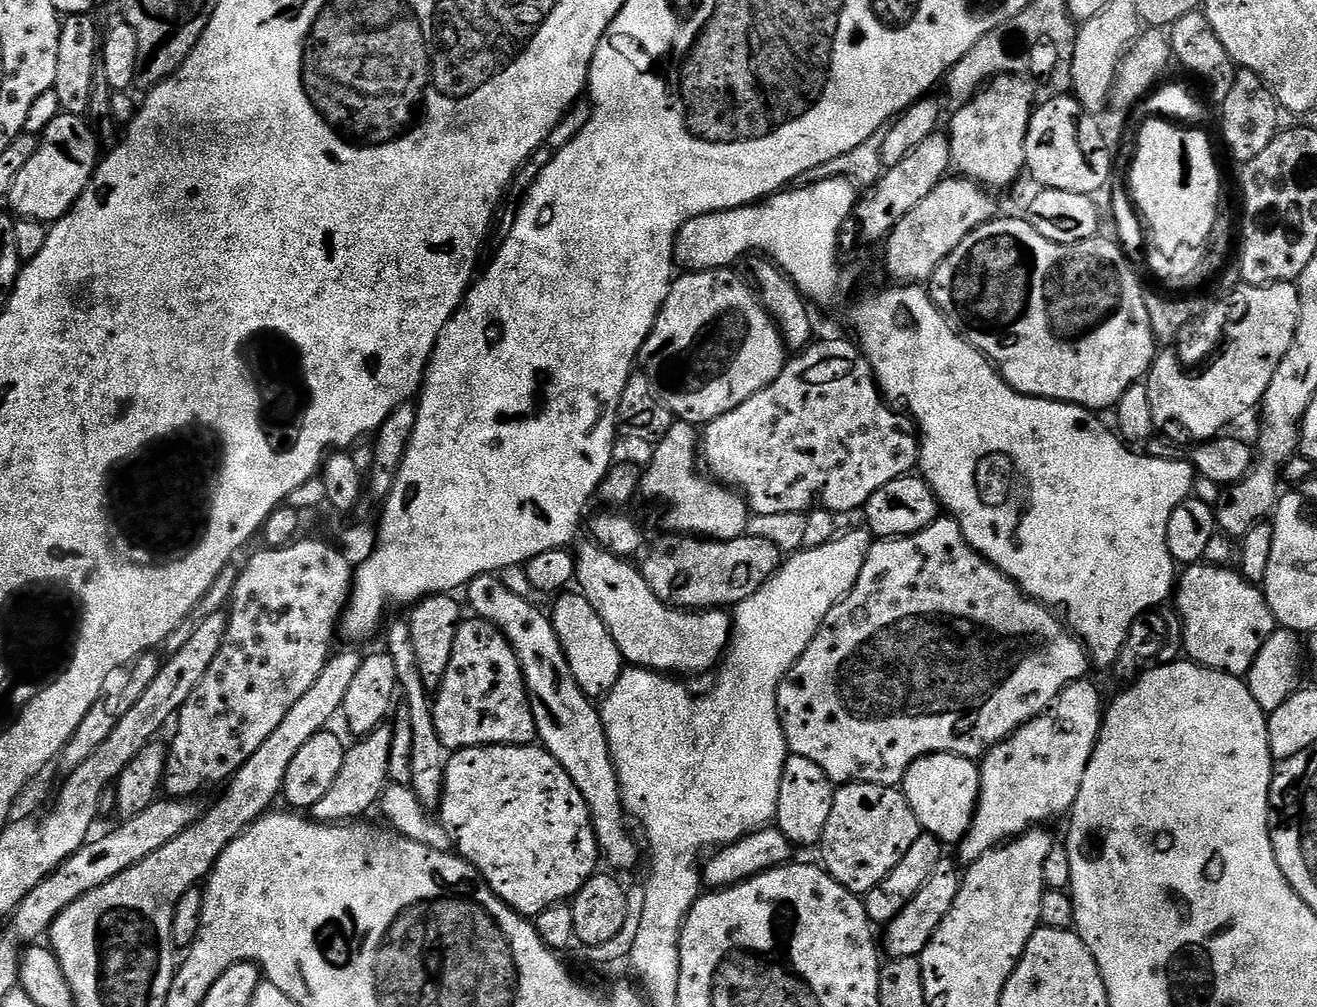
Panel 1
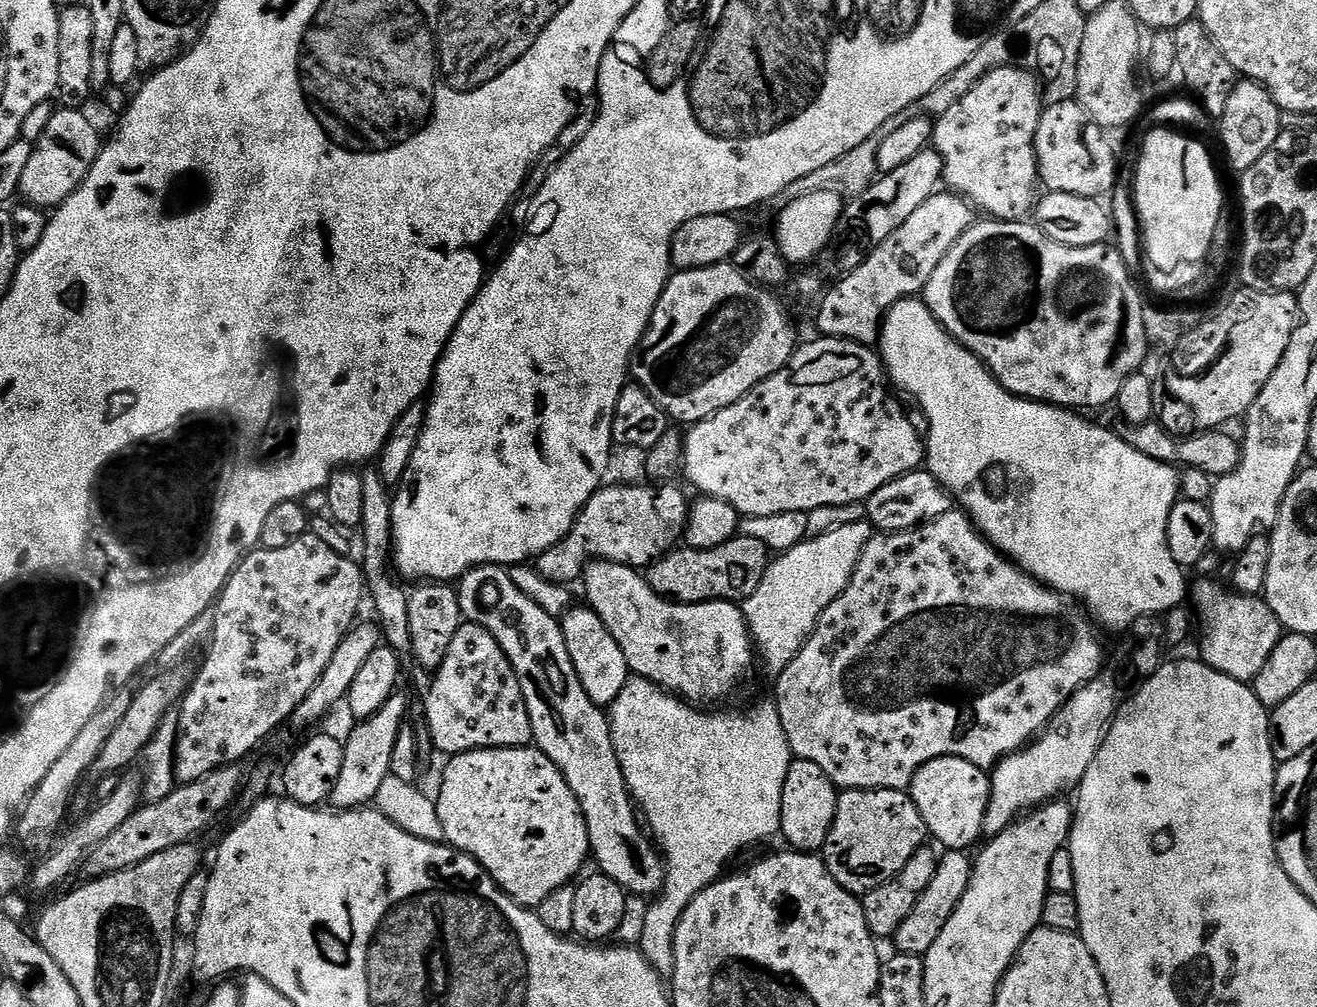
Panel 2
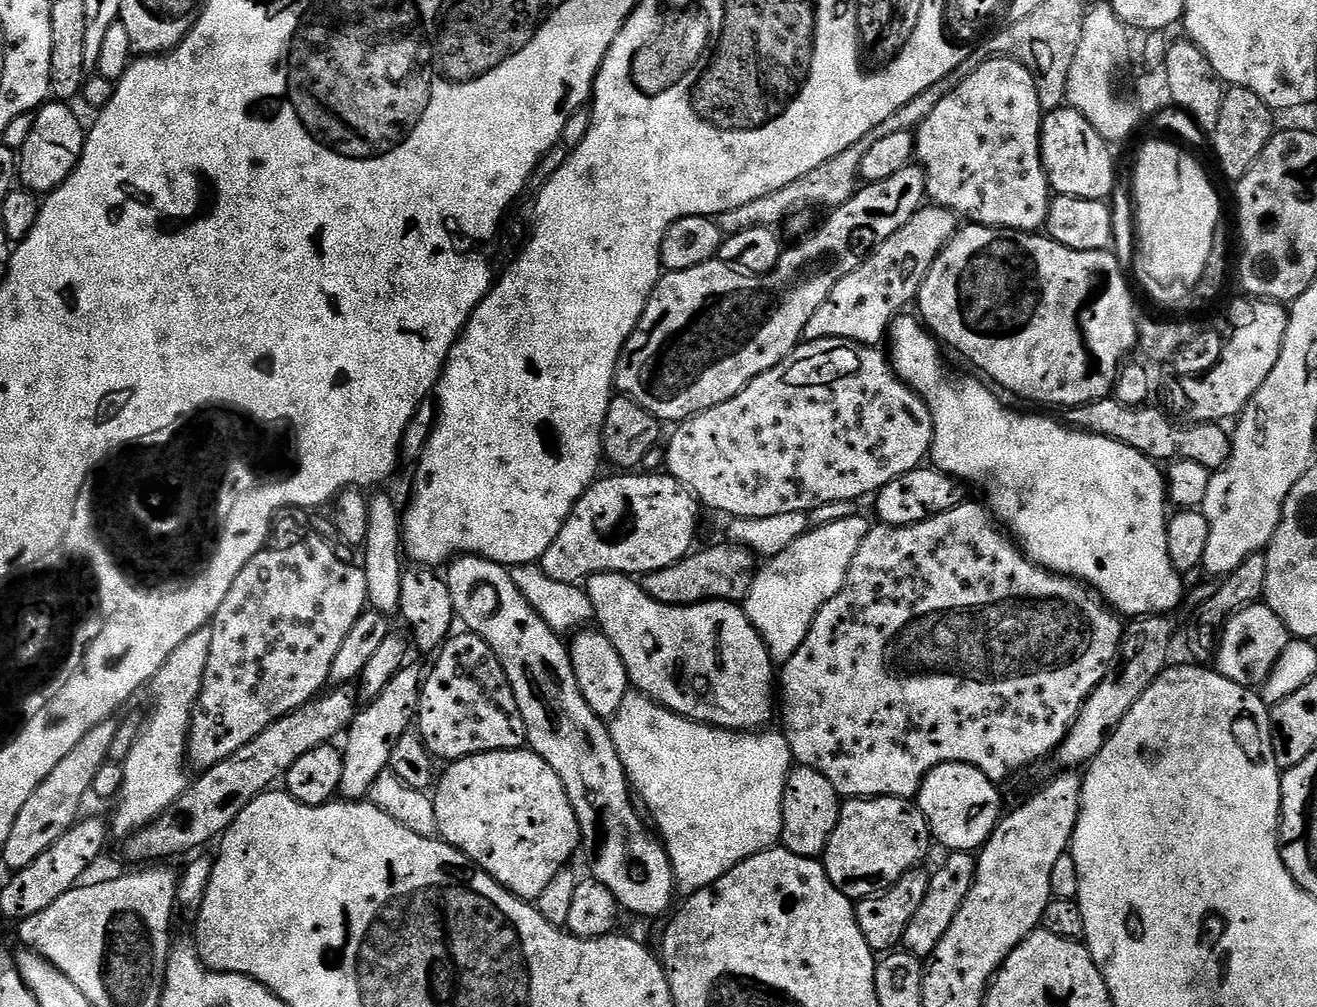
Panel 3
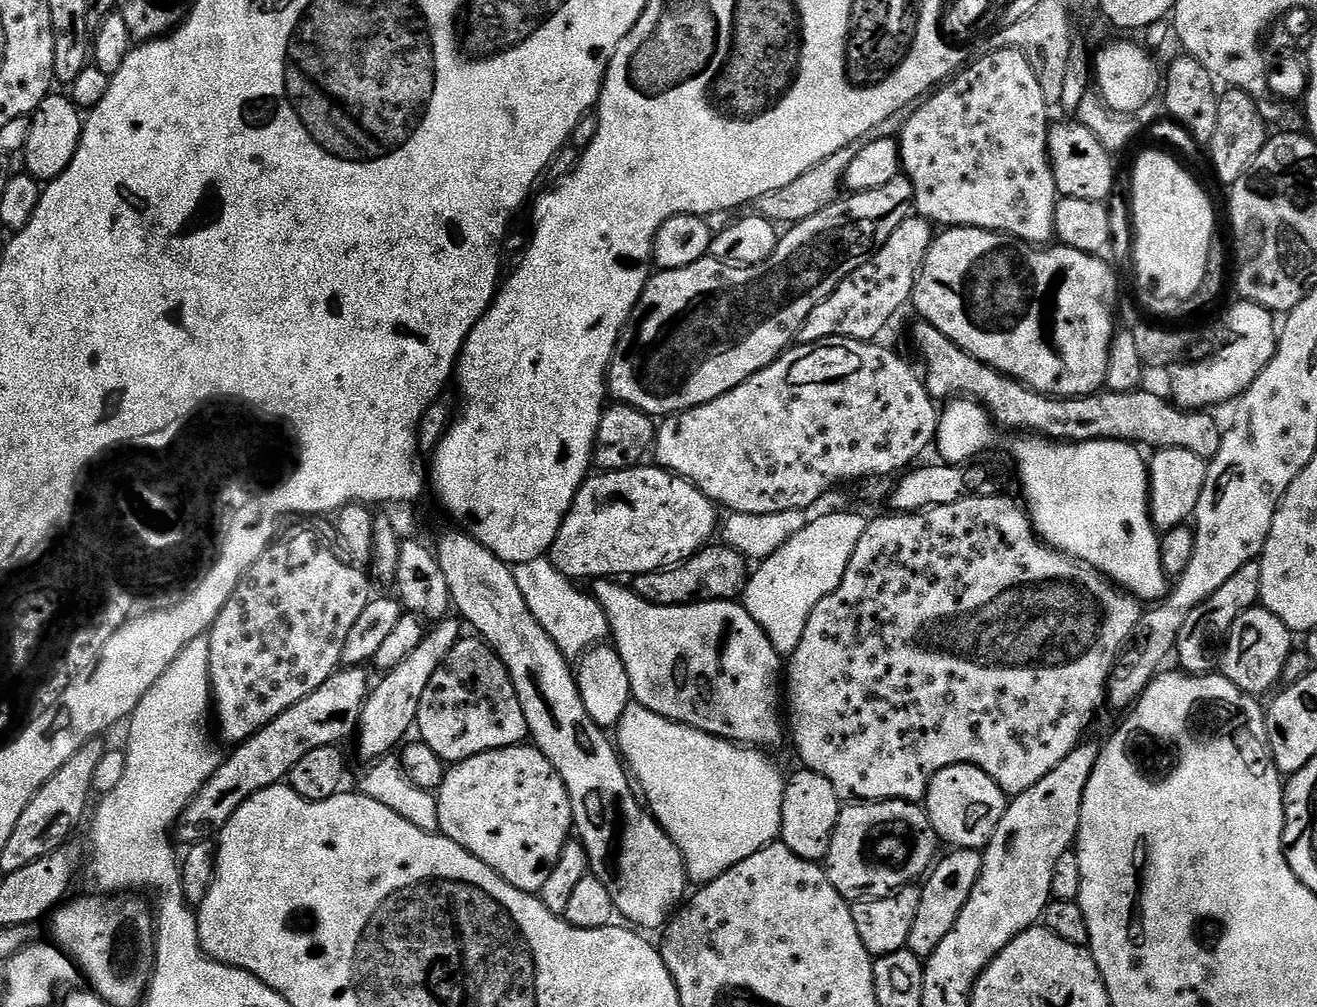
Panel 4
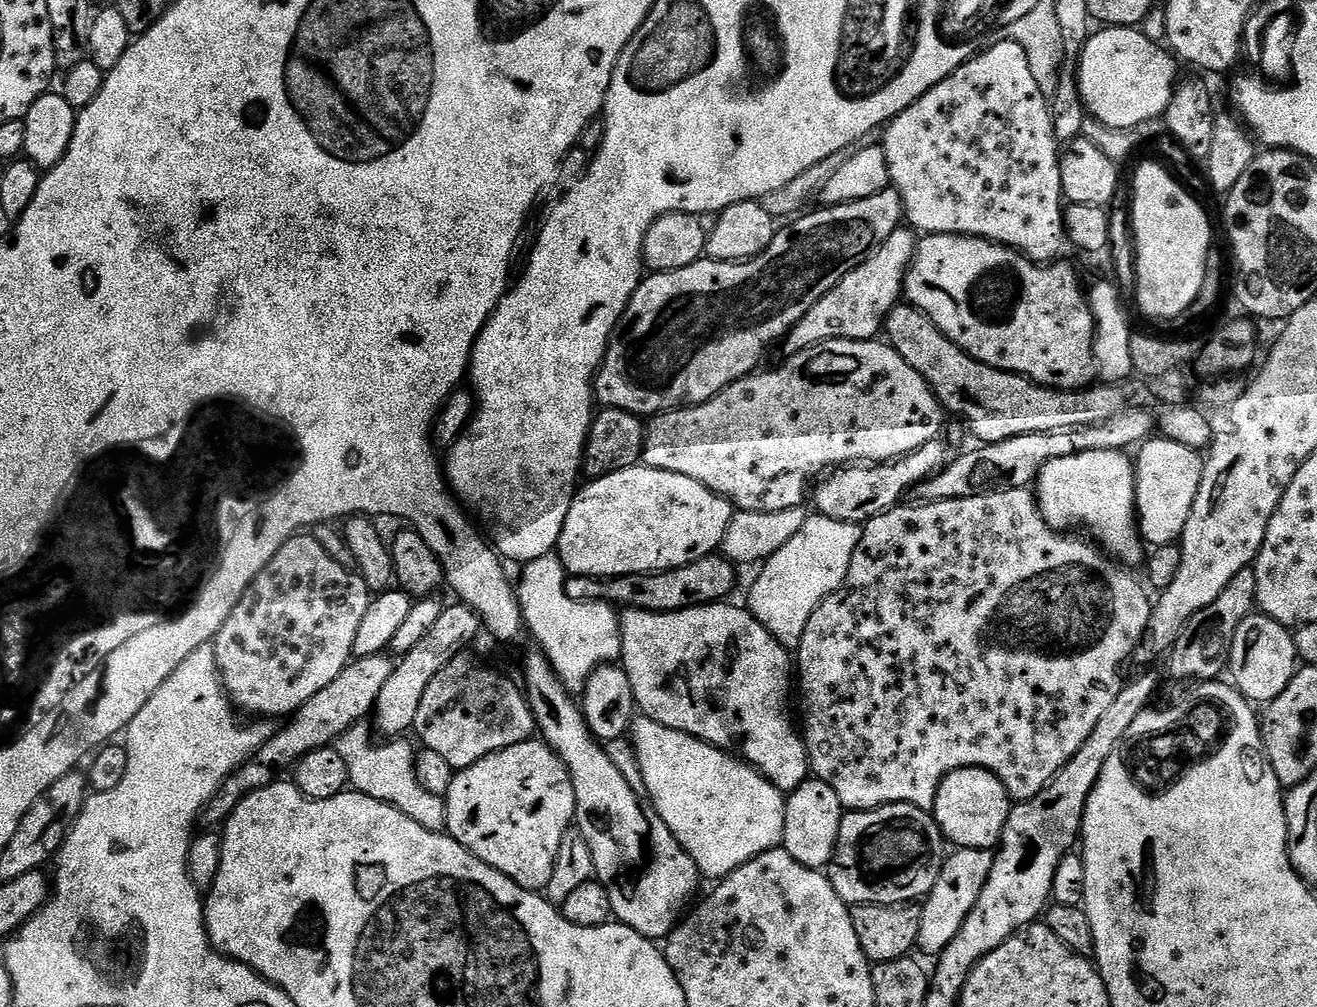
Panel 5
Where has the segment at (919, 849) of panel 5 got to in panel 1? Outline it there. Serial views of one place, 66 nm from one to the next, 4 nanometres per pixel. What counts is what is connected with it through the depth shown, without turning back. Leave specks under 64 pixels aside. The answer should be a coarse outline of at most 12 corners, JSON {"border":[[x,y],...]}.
{"border":[[899,787],[835,789],[818,851],[866,894],[921,831]]}

